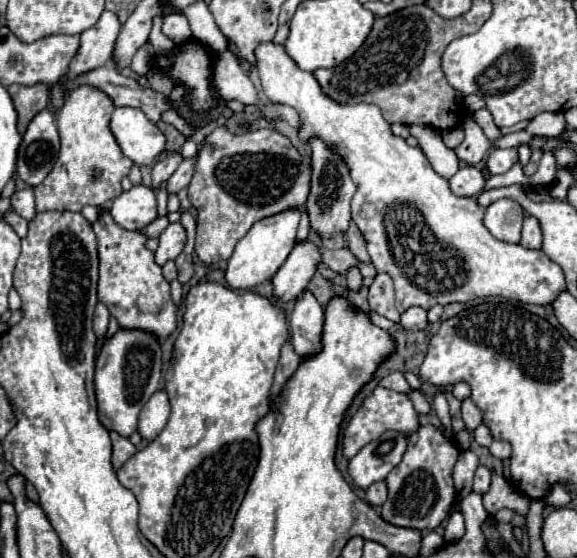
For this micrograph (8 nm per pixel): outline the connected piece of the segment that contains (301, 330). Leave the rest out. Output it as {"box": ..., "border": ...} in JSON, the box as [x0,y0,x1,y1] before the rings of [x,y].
{"box":[289,292,323,358],"border":[[[309,292],[299,296],[289,316],[291,346],[299,358],[307,358],[321,352],[323,322],[323,308],[315,300],[315,296]]]}

